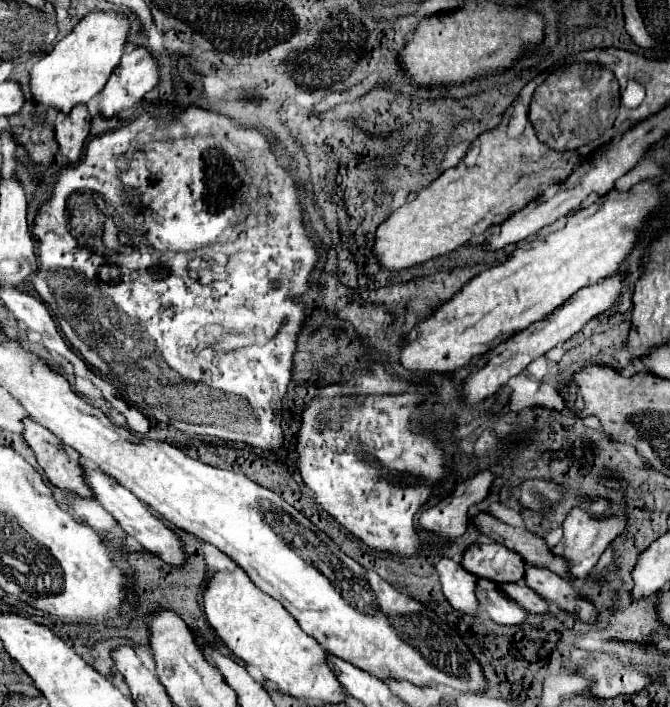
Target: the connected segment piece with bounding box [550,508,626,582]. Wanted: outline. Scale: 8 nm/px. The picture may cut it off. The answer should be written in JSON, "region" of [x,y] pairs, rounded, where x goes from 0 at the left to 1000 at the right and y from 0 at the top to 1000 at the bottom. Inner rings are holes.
{"region":[[[857,719],[857,721],[845,730],[845,736],[842,736],[839,744],[842,744],[842,758],[839,758],[839,764],[836,764],[827,775],[821,775],[821,778],[824,778],[824,784],[833,784],[833,786],[845,789],[851,815],[854,815],[857,820],[869,823],[869,820],[875,820],[875,815],[881,812],[884,801],[893,795],[896,784],[899,784],[899,781],[913,769],[913,764],[931,750],[931,744],[934,744],[934,730],[931,730],[931,727],[919,727],[919,730],[913,730],[913,727],[884,730],[884,727],[878,727],[875,721],[869,721],[869,719]]]}

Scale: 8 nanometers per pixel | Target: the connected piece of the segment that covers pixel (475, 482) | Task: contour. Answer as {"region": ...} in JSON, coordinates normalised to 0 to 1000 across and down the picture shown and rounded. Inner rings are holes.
{"region":[[[716,668],[707,676],[693,679],[672,702],[627,727],[627,744],[657,761],[678,764],[690,758],[699,744],[696,721],[728,702],[734,679],[737,673],[731,668]]]}

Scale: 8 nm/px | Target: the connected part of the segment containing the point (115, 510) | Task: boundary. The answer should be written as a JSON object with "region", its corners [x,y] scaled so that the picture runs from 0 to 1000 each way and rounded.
{"region":[[[122,659],[122,665],[125,665],[125,679],[128,679],[131,690],[137,693],[140,707],[146,707],[146,710],[155,716],[155,721],[182,744],[182,750],[185,750],[191,758],[203,761],[212,772],[218,772],[227,784],[233,784],[236,789],[242,789],[242,792],[251,795],[251,798],[257,798],[257,801],[272,801],[272,798],[275,798],[275,789],[278,789],[278,786],[275,786],[269,761],[266,761],[257,750],[251,750],[236,733],[230,733],[230,730],[224,727],[224,721],[218,719],[215,710],[209,710],[194,693],[188,693],[185,687],[179,687],[179,685],[176,685],[173,679],[167,679],[161,670],[155,670],[155,668],[149,668],[149,665],[137,665],[137,662],[131,662],[131,659]]]}

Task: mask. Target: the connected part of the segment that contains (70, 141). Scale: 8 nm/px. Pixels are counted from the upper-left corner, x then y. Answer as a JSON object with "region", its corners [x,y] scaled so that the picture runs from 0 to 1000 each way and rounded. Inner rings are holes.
{"region":[[[113,150],[113,156],[107,156],[101,164],[87,164],[84,167],[84,201],[90,207],[90,218],[104,229],[116,229],[122,221],[122,209],[125,209],[125,198],[134,187],[134,158],[128,150]]]}

